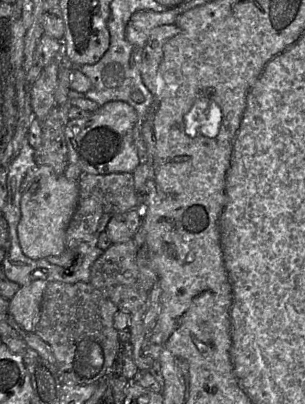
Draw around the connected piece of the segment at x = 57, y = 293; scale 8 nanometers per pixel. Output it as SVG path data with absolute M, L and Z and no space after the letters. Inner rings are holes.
M48 282L43 294L40 318L35 334L50 345L56 359L58 376L63 384L89 385L98 383L109 371L113 371L122 347L122 334L114 326L118 307L90 282Z

